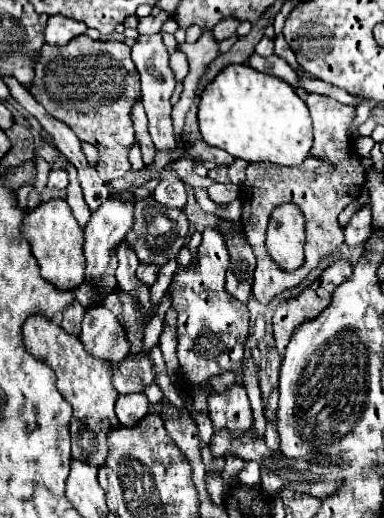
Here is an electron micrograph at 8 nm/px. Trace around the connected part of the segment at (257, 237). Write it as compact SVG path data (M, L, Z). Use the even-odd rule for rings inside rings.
M311 94L305 98L305 104L313 118L313 146L311 156L305 158L299 166L279 166L279 164L249 164L245 182L239 186L239 200L241 200L241 228L247 236L247 242L251 244L257 268L255 268L255 284L253 284L253 296L261 304L269 304L275 296L281 292L301 284L305 276L331 252L335 252L343 244L343 228L337 222L339 212L349 206L349 198L357 198L359 190L365 184L365 170L359 158L353 152L353 138L347 130L351 130L355 120L355 108L339 104L337 100L331 100L327 96ZM313 156L323 156L325 160L335 162L335 170L327 176L317 176L315 168L319 162ZM293 200L299 204L305 216L307 224L307 242L305 242L305 262L297 270L283 270L279 268L265 250L265 230L267 220L271 216L271 210L281 204ZM255 220L255 228L253 228Z

